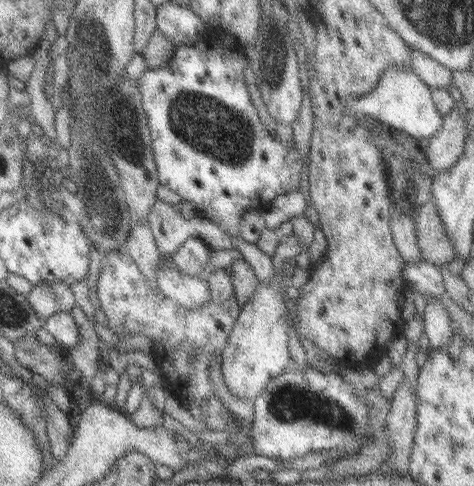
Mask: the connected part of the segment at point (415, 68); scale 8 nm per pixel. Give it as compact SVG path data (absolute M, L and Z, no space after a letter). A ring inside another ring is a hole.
M412 47L408 48L411 56L411 71L429 88L446 90L452 83L451 72L420 51Z

